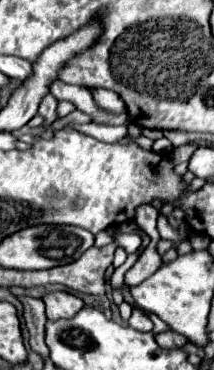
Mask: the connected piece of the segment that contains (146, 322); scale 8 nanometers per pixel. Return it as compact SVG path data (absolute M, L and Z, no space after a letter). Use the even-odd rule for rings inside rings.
M132 310L132 316L130 316L130 322L128 322L132 328L136 328L136 330L140 330L140 332L150 332L152 330L152 320L144 314L144 312L140 312L140 310Z

